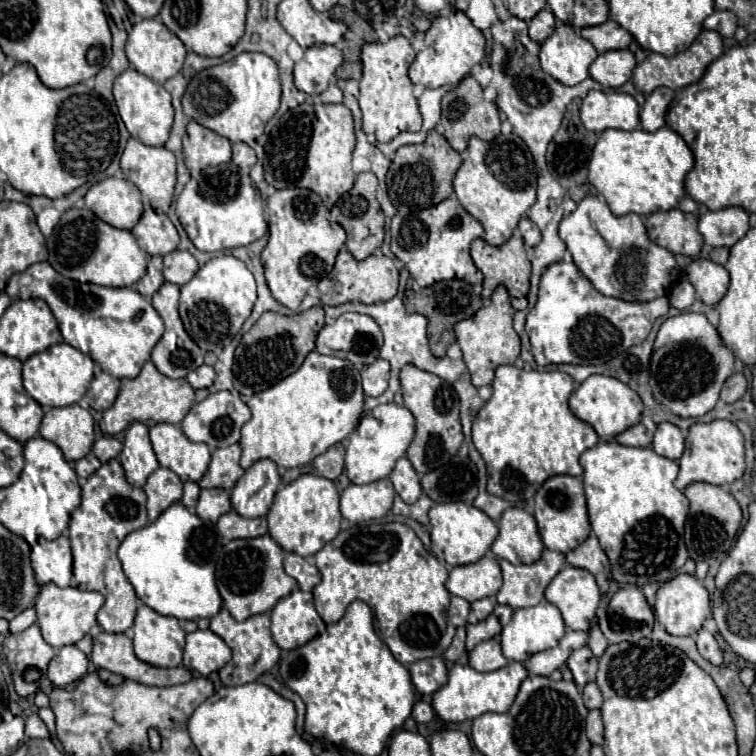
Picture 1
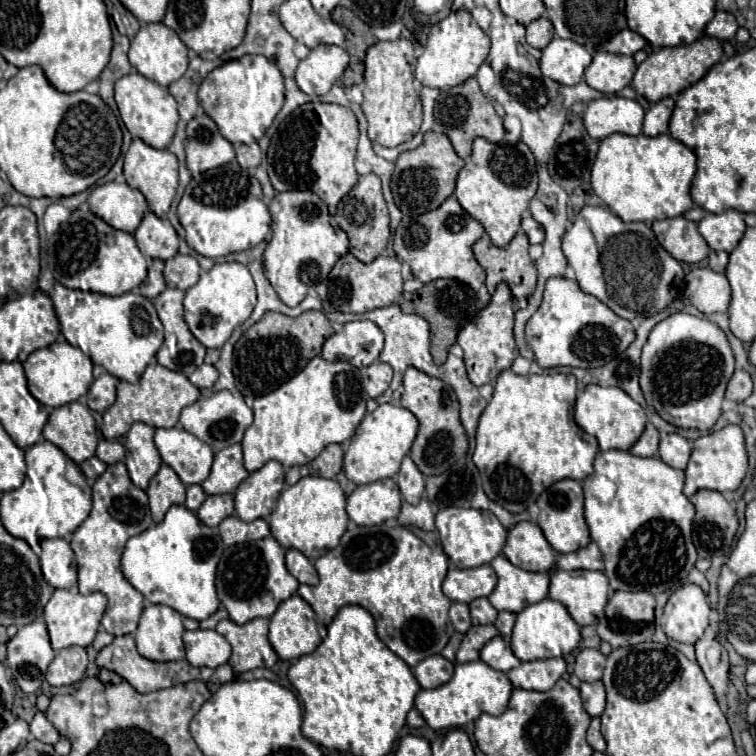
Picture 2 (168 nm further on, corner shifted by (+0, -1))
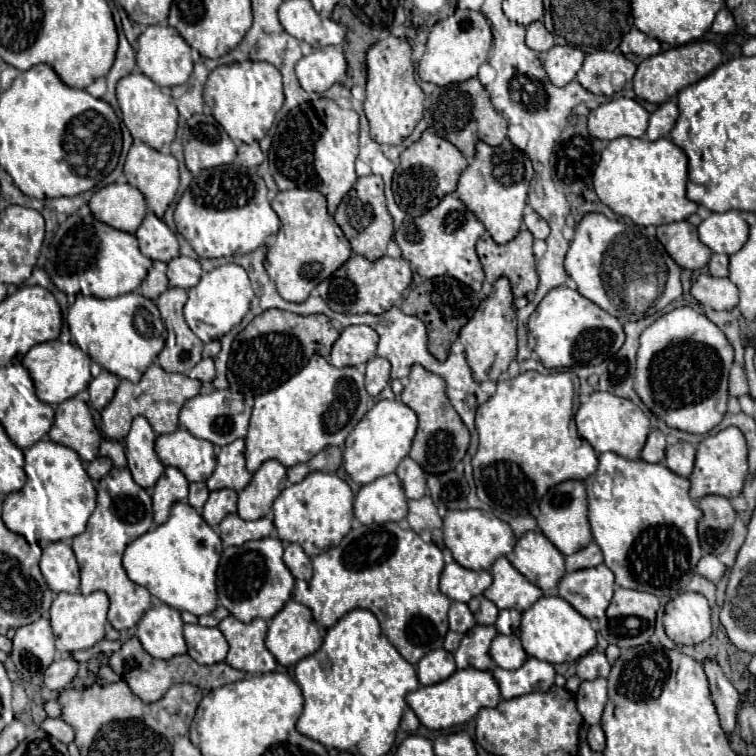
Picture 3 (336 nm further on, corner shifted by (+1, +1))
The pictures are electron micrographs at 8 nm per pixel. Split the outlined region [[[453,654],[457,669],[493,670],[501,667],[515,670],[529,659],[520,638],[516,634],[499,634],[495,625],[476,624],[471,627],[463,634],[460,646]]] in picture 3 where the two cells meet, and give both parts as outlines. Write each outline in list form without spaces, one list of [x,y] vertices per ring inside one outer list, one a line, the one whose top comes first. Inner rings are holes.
[[[476,624],[463,634],[460,646],[454,654],[457,669],[475,667],[480,670],[493,670],[494,662],[489,655],[492,641],[499,635],[495,625]]]
[[[499,634],[495,637],[490,645],[489,655],[494,662],[494,667],[507,670],[518,669],[529,659],[526,650],[522,648],[520,638],[516,634]]]

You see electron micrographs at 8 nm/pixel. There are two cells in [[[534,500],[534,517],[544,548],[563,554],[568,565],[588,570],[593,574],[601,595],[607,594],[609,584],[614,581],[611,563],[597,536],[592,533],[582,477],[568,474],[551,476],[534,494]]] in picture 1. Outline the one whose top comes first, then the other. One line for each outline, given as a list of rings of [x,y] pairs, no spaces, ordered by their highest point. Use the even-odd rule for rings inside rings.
[[[568,474],[551,476],[534,494],[534,500],[534,517],[544,548],[565,555],[592,533],[582,477]]]
[[[589,533],[587,539],[584,539],[579,546],[564,556],[568,565],[588,570],[590,574],[593,574],[601,595],[608,593],[609,584],[614,581],[611,563],[594,533]]]

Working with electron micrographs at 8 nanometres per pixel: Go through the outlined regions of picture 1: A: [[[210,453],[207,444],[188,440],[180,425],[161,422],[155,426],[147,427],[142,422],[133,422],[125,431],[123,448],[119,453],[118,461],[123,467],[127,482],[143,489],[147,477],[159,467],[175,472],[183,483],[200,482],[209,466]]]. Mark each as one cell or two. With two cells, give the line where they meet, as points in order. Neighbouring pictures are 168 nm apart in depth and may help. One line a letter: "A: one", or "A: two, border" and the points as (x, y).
A: two, border (150, 427), (148, 429), (150, 444), (160, 466)

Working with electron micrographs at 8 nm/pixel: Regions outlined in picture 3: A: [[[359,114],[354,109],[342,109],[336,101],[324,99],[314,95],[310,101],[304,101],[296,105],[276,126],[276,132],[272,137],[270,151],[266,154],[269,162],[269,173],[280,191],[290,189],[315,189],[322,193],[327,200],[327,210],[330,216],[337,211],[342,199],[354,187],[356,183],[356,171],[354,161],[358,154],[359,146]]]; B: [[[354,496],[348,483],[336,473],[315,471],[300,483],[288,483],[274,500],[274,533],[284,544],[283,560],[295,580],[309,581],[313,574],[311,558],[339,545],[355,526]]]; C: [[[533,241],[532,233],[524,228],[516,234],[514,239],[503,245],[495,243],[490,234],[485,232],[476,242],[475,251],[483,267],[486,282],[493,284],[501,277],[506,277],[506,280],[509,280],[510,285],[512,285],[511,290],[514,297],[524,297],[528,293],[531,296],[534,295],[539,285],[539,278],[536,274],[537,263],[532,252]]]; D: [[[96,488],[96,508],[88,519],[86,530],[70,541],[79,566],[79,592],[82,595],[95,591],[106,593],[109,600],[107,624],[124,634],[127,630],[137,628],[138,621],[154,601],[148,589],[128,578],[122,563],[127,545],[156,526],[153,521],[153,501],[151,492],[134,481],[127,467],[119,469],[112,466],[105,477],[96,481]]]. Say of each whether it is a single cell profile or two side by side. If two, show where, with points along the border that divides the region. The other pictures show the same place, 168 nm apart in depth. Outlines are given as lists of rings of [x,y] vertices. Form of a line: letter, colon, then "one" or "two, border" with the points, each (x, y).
A: one
B: two, border (284, 545), (287, 542), (295, 542), (311, 557)
C: one
D: one

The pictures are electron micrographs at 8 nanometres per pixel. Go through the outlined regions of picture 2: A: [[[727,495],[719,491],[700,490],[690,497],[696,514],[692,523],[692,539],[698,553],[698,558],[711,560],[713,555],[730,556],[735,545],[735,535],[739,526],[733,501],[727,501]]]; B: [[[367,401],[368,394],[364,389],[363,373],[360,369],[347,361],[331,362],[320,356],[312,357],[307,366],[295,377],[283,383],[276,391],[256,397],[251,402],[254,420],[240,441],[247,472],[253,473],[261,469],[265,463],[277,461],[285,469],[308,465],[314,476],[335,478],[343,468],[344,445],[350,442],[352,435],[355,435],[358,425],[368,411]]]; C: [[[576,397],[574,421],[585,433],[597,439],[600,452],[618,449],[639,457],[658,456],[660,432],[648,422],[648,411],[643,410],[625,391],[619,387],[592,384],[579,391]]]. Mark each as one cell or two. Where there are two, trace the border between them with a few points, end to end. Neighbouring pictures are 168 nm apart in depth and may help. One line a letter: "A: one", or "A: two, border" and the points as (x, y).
A: one
B: two, border (343, 445), (341, 443), (328, 444), (307, 464)
C: two, border (648, 422), (630, 447), (630, 450)

